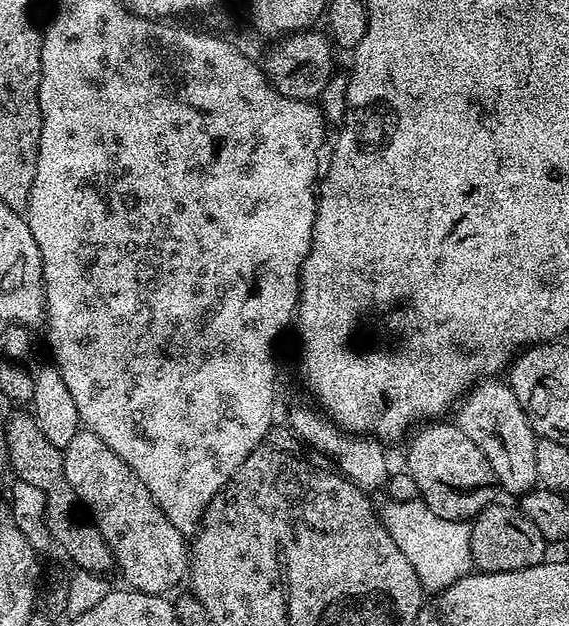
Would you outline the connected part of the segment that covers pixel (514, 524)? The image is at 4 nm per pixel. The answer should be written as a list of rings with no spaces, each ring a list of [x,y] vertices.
[[[494,503],[472,522],[471,559],[474,570],[482,573],[502,573],[503,571],[523,571],[527,567],[535,567],[546,560],[547,542],[545,537],[527,519],[520,508]]]

